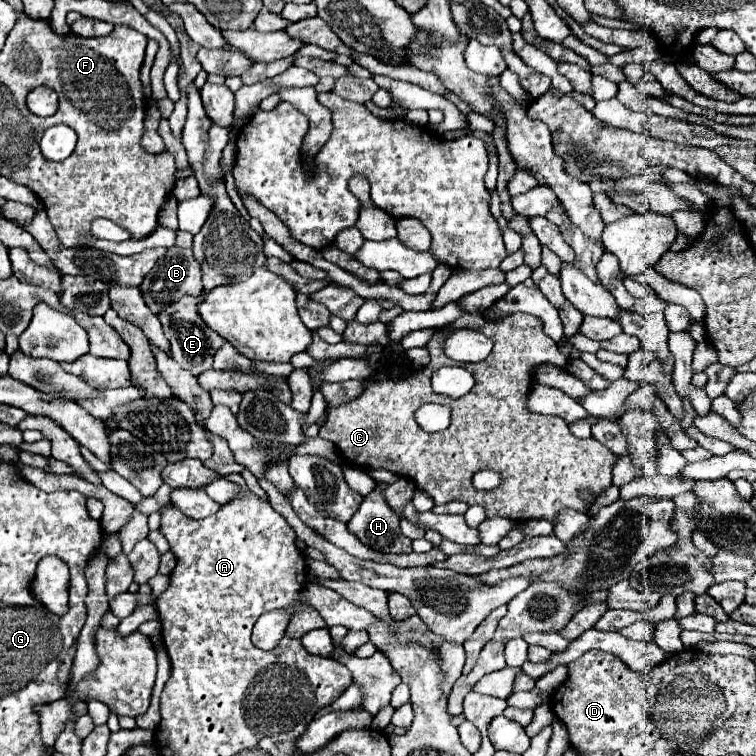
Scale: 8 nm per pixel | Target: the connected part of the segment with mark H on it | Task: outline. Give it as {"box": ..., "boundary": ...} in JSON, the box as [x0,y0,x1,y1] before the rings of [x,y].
{"box":[348,482,412,554],"boundary":[[[376,482],[376,488],[362,500],[358,512],[348,522],[348,530],[372,550],[410,554],[412,544],[400,532],[400,516],[388,506],[382,494],[386,486],[384,482]]]}

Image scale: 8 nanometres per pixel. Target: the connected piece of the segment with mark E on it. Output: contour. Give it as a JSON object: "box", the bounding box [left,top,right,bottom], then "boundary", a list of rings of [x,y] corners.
{"box":[158,296,224,376],"boundary":[[[186,296],[182,298],[180,302],[176,302],[176,306],[168,306],[166,310],[162,310],[162,314],[158,314],[160,322],[162,322],[162,328],[164,328],[164,334],[166,338],[170,340],[170,346],[172,346],[172,356],[174,360],[188,372],[192,372],[194,376],[200,376],[202,372],[210,370],[212,368],[212,360],[214,360],[214,354],[222,348],[224,344],[224,338],[210,330],[202,318],[198,316],[198,304],[202,302],[202,296],[194,298],[194,296]]]}

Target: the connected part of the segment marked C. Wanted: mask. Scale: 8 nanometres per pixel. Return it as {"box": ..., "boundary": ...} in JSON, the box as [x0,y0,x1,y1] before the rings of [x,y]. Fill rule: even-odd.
{"box":[320,312,616,522],"boundary":[[[524,312],[496,322],[486,320],[484,314],[462,314],[454,322],[454,328],[482,330],[494,342],[486,360],[463,364],[476,381],[466,396],[442,396],[430,386],[432,372],[442,366],[459,365],[446,358],[442,350],[444,336],[436,334],[426,346],[432,356],[428,366],[422,370],[394,366],[384,382],[368,382],[362,396],[328,410],[328,422],[320,428],[320,438],[334,442],[346,464],[386,468],[398,476],[406,476],[430,494],[436,504],[462,500],[468,506],[482,506],[488,518],[502,516],[512,522],[530,518],[554,522],[556,514],[564,508],[588,512],[588,504],[580,500],[578,492],[590,490],[596,498],[600,490],[608,488],[616,456],[594,438],[582,440],[570,434],[562,418],[530,414],[526,410],[534,368],[542,362],[564,368],[568,362],[558,344],[544,334],[542,320]],[[426,402],[452,408],[452,424],[446,430],[428,434],[416,424],[414,412]],[[480,470],[498,472],[502,478],[498,488],[478,492],[472,486],[472,476]]]}

